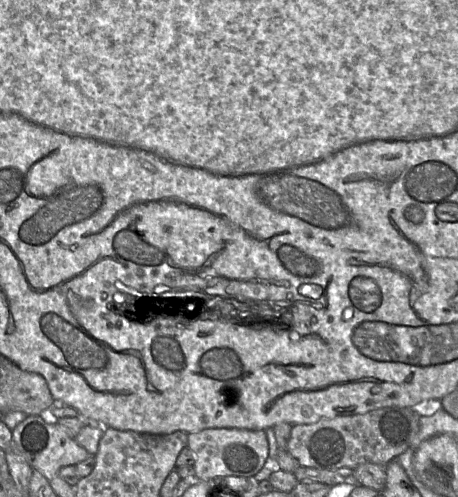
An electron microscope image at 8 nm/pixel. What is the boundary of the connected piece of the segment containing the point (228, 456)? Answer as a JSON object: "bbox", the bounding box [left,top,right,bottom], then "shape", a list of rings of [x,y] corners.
{"bbox":[187,428,269,481],"shape":[[[209,428],[188,433],[187,447],[194,454],[195,476],[200,481],[213,481],[223,476],[255,476],[269,458],[265,430]]]}

